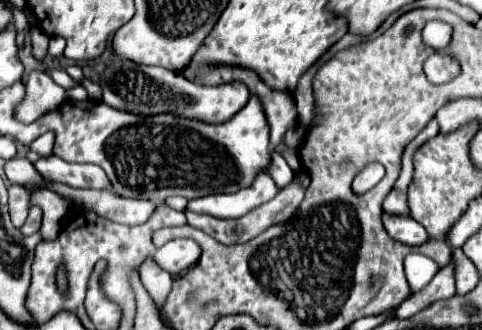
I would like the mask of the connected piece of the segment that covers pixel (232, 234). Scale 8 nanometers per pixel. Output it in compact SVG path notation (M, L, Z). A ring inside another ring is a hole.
M290 183L288 187L284 187L272 201L252 209L250 213L246 213L244 217L238 217L238 219L216 219L216 217L210 217L210 215L198 215L198 213L192 213L192 211L186 211L186 219L192 227L198 227L200 231L212 235L216 241L220 243L226 243L226 245L236 245L236 243L246 243L254 237L258 237L264 229L272 227L272 225L280 225L280 223L286 223L294 213L296 209L300 207L304 199L304 189L298 187L296 183Z

